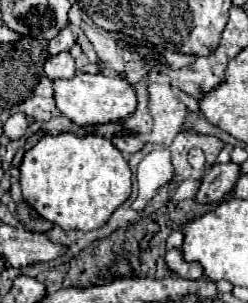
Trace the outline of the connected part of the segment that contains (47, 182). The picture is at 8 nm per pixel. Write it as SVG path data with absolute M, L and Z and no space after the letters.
M71 132L43 136L29 148L19 166L23 198L49 222L69 230L97 230L131 194L131 170L111 140L89 134L79 138Z

